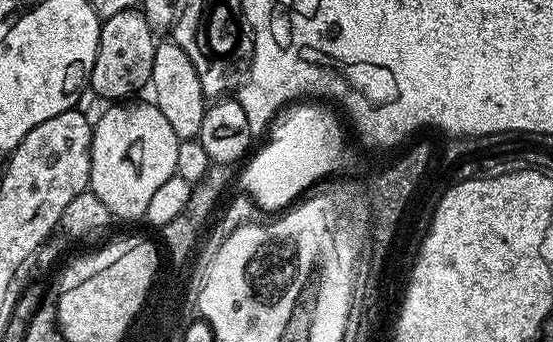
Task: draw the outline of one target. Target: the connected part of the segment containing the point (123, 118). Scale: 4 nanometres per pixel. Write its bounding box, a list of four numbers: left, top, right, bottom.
[89,101,180,220]

